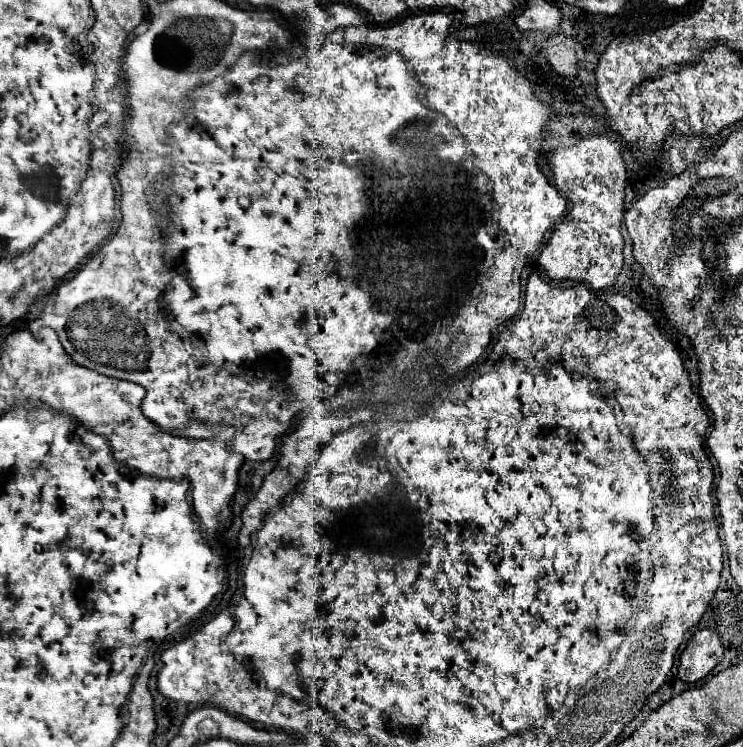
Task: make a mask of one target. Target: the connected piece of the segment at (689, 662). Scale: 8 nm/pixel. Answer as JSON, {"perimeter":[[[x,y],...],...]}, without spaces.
{"perimeter":[[[699,629],[687,641],[679,657],[679,679],[685,683],[695,683],[707,677],[717,663],[723,659],[723,645],[717,633],[709,629]]]}

